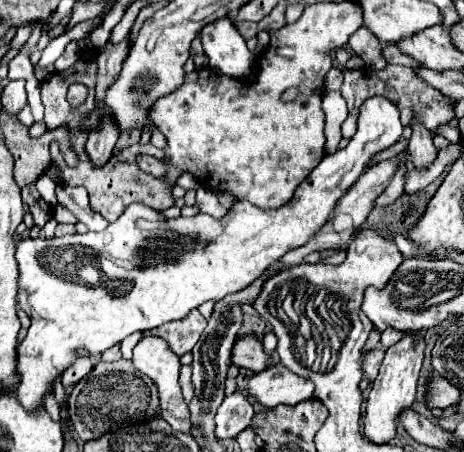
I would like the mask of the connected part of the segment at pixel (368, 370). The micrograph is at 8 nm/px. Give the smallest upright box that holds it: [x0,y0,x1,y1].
[363,348,385,380]

